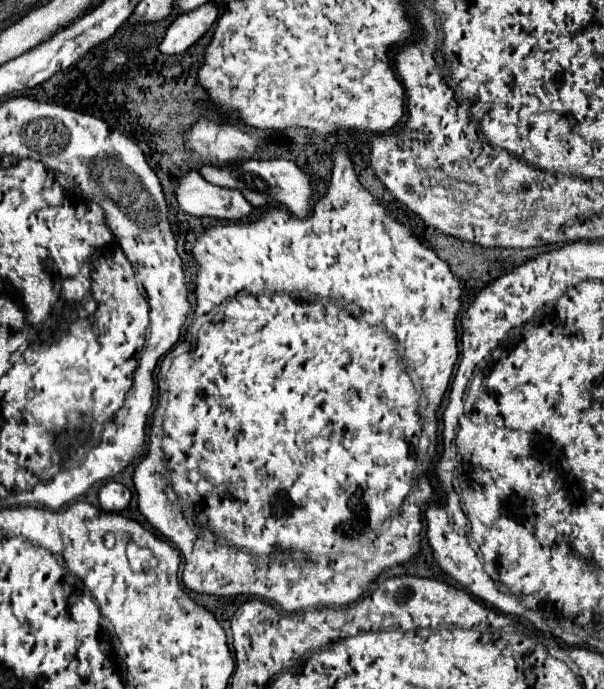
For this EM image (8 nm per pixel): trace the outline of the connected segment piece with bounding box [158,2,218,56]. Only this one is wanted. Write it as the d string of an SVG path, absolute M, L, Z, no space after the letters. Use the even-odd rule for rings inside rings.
M208 2L202 8L196 8L196 10L188 12L188 14L178 16L170 24L170 28L168 28L164 40L160 42L158 50L162 54L166 54L166 56L186 52L198 38L204 36L204 32L216 20L216 14L218 14L216 6L212 2Z

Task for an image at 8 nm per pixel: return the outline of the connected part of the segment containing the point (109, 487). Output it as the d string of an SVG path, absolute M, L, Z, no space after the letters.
M110 480L110 482L100 486L98 500L100 500L102 510L106 510L106 512L122 512L130 504L132 494L124 484Z

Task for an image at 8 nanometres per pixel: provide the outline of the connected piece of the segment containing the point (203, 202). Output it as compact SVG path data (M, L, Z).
M190 170L174 188L176 202L186 214L210 216L216 220L242 220L248 218L252 206L236 190L220 188L206 182L196 170Z

